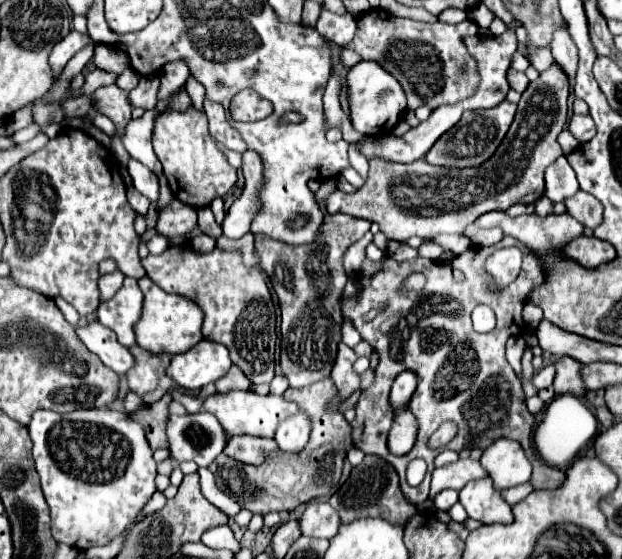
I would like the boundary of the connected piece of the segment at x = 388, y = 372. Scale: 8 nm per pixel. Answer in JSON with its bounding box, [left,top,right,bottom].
[341,237,565,505]

